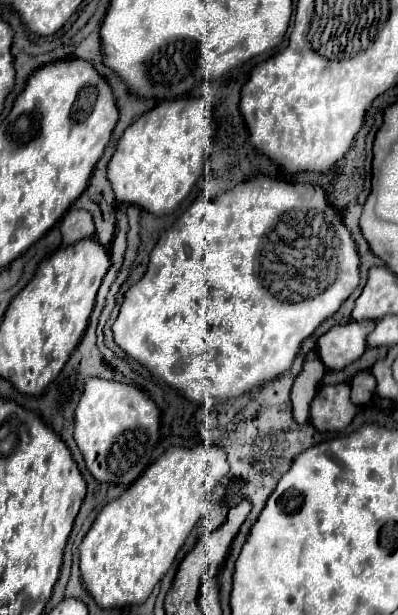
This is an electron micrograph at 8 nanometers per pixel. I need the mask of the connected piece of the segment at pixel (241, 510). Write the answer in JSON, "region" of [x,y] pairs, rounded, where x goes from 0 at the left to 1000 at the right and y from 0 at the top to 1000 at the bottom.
{"region":[[[611,811],[601,821],[590,821],[590,824],[575,828],[575,837],[570,837],[570,844],[575,844],[575,880],[601,863],[606,850],[621,844],[626,831],[631,831],[631,818],[621,811]]]}

